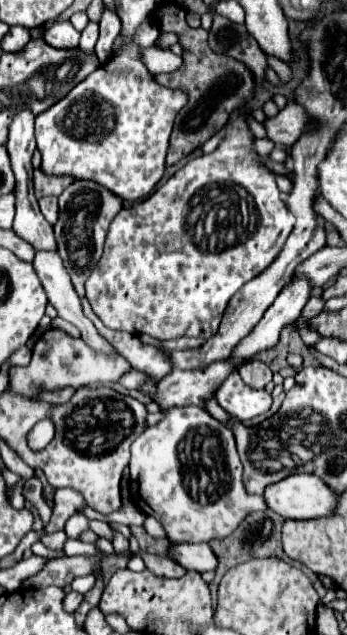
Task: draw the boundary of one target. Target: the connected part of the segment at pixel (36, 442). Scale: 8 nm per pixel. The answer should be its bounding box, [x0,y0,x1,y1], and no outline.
[27,418,55,452]

